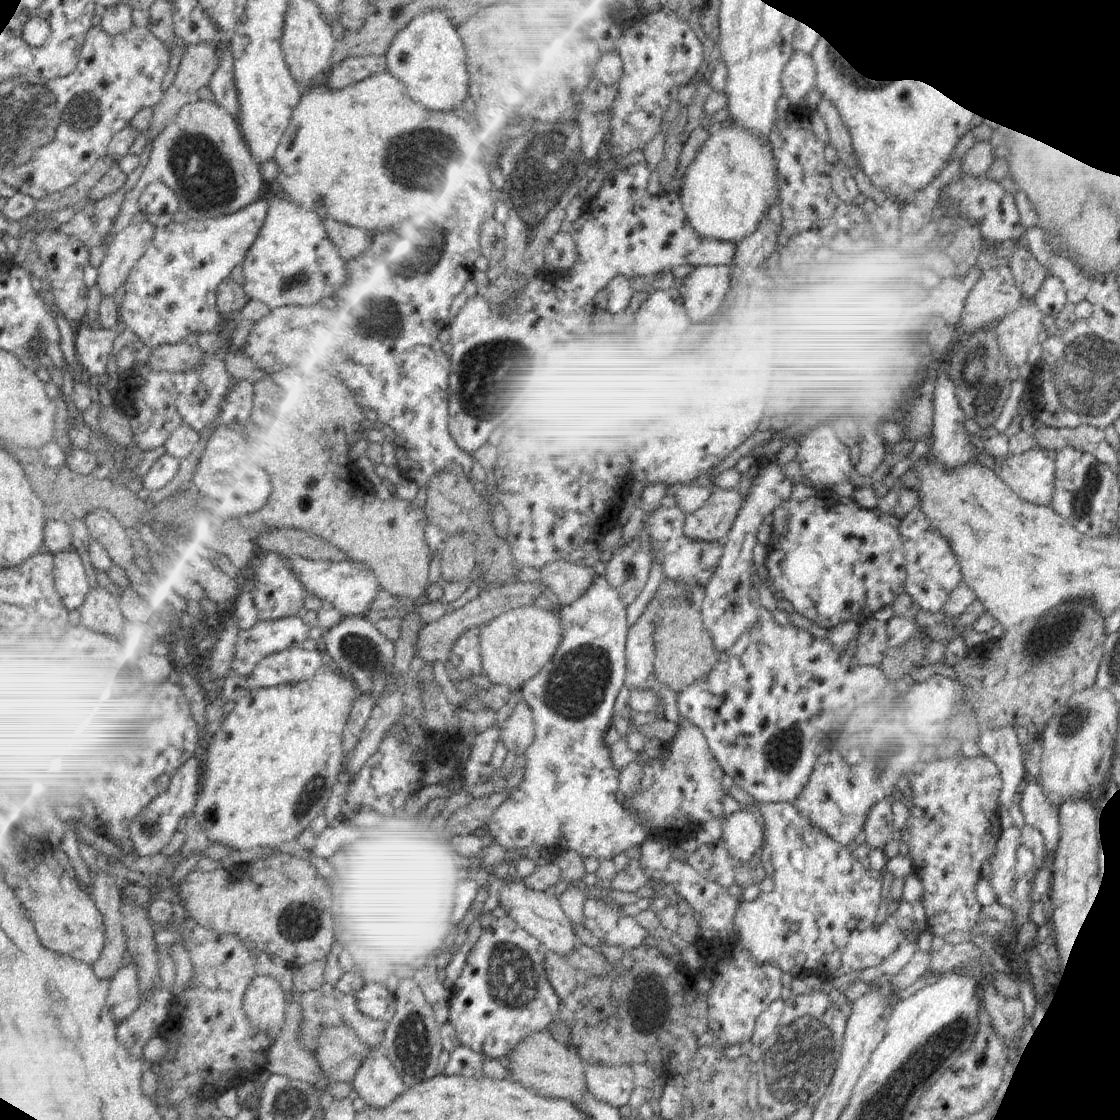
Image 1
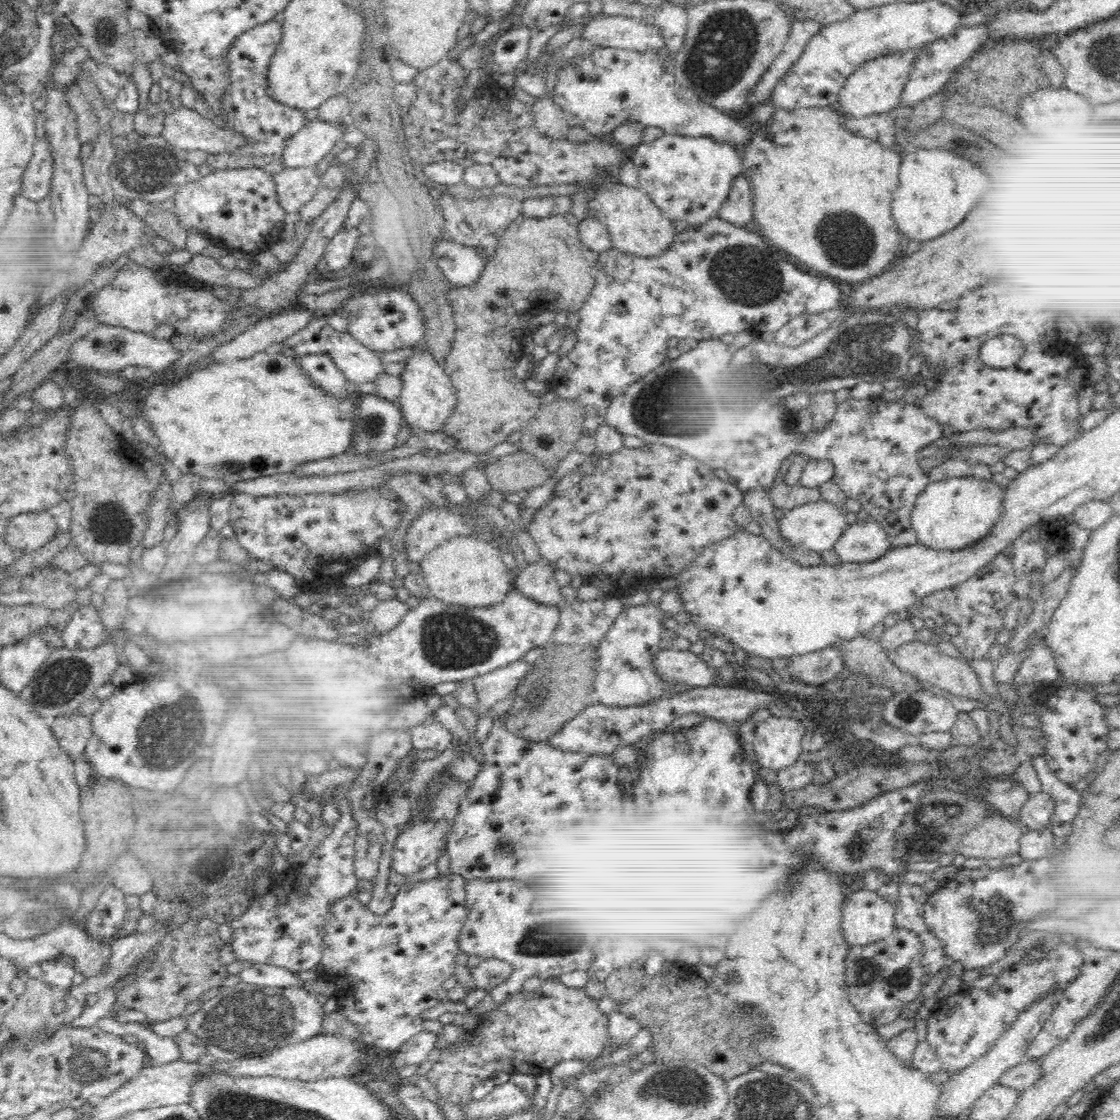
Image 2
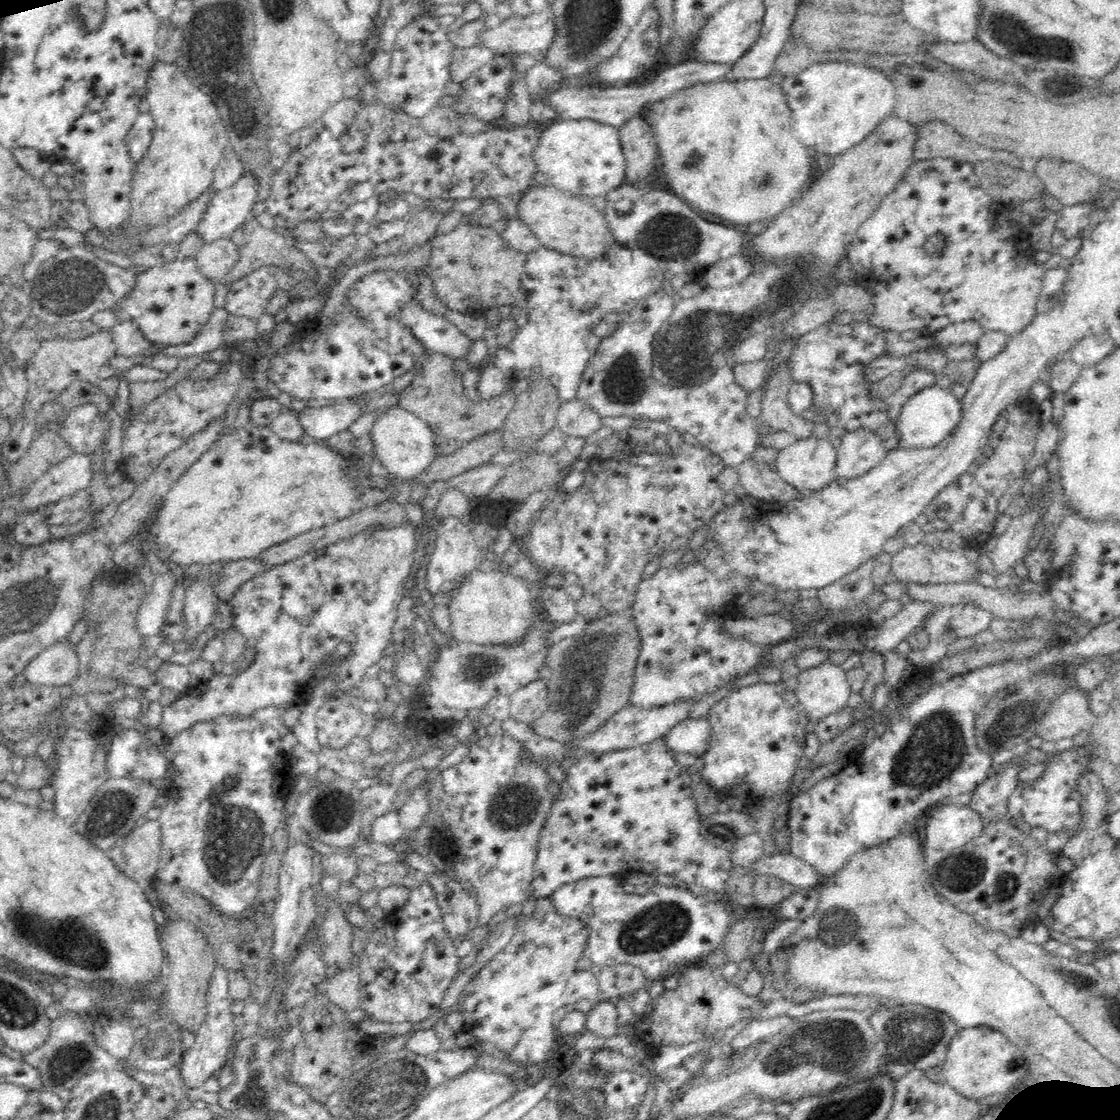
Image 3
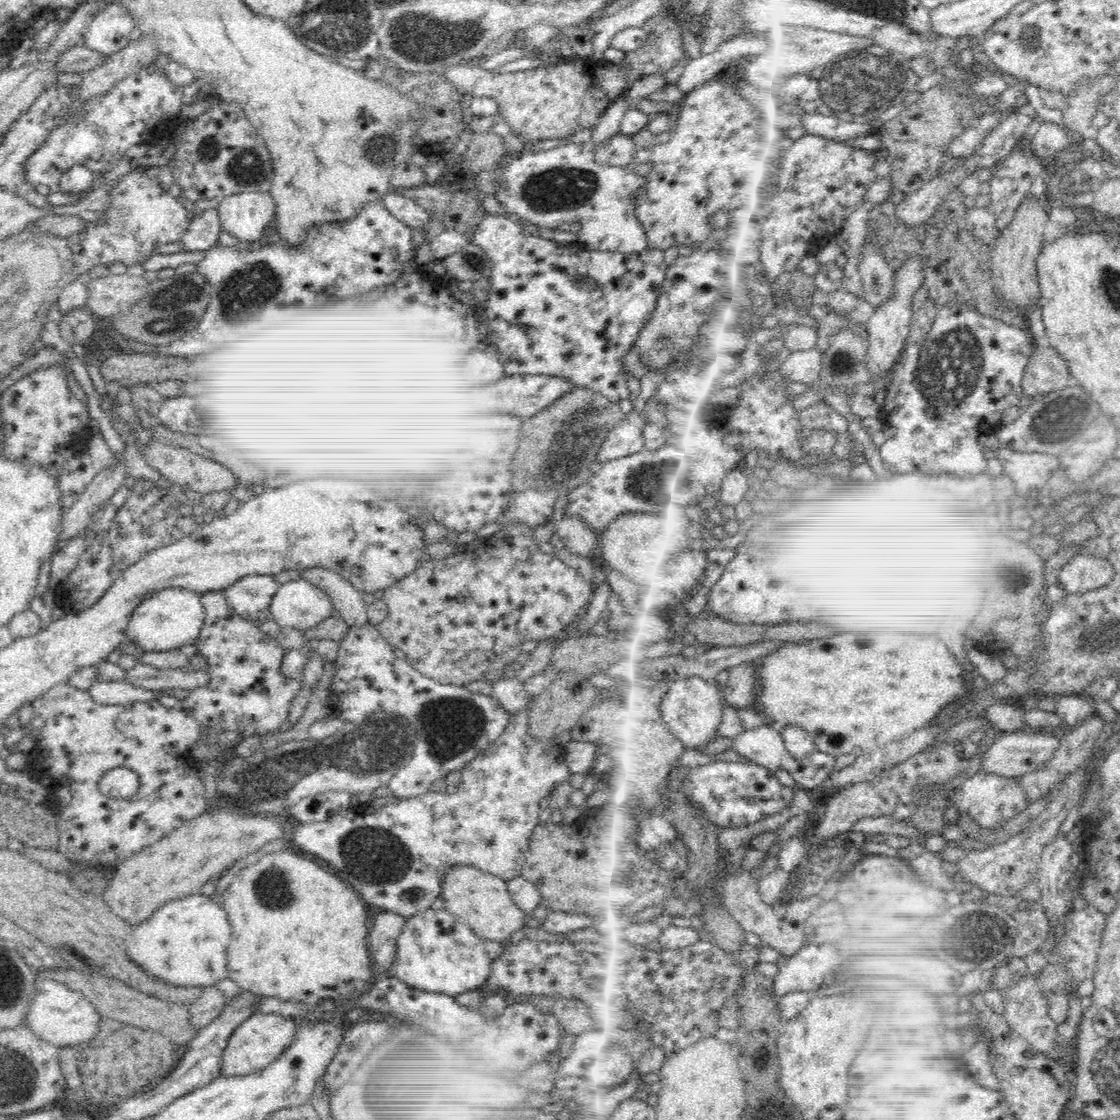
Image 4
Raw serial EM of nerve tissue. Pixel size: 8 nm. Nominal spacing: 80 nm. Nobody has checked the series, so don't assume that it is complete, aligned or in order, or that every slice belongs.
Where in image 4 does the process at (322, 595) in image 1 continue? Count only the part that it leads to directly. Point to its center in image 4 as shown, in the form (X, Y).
(692, 709)

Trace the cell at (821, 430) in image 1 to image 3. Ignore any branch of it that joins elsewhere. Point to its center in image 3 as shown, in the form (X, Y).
(824, 691)

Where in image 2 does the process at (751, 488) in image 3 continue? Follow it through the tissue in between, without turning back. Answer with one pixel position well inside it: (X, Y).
(759, 501)

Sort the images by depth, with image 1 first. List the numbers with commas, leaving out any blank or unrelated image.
1, 2, 4, 3

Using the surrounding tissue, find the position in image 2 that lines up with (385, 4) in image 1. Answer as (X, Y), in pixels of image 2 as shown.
(956, 126)

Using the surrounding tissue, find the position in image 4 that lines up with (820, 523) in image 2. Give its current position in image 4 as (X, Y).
(299, 609)

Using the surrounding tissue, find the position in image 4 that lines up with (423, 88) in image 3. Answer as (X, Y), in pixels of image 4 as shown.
(577, 1059)

